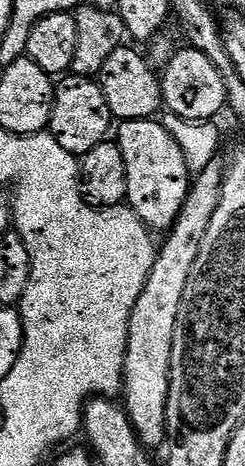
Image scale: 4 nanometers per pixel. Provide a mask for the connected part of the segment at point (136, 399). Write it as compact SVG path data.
M216 157L194 176L185 205L171 230L166 232L164 239L167 240L158 248L145 289L141 297L137 297L137 305L133 305L123 366L127 395L125 410L139 442L148 449L161 446L163 439L165 443L168 438L167 398L171 388L173 333L197 253L201 253L201 241L205 241L205 229L209 229L209 221L213 221L213 213L217 213L217 205L221 201L224 174L225 163L222 163L222 158Z

